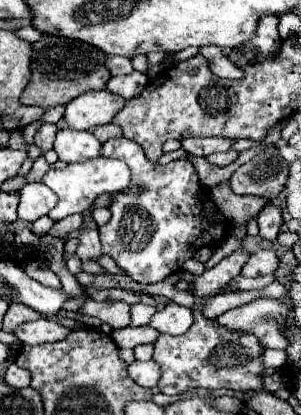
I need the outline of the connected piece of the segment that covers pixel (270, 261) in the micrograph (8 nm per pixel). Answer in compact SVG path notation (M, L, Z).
M259 250L253 252L247 260L247 264L241 270L241 276L247 278L257 278L257 276L265 276L265 274L273 274L279 268L279 258L273 250Z

